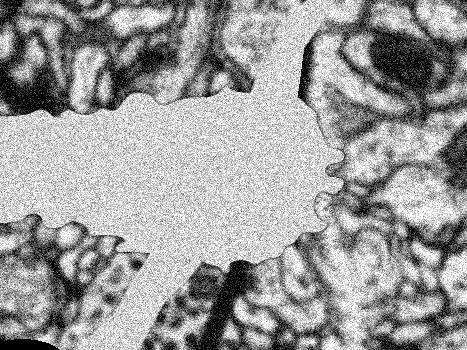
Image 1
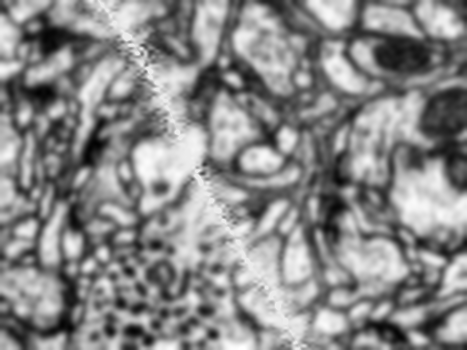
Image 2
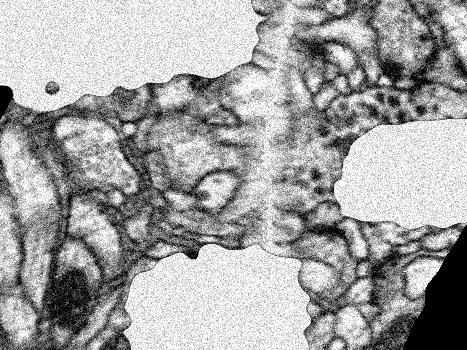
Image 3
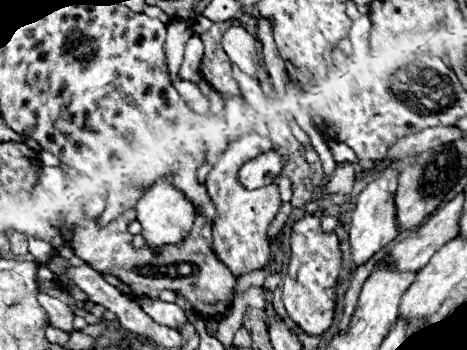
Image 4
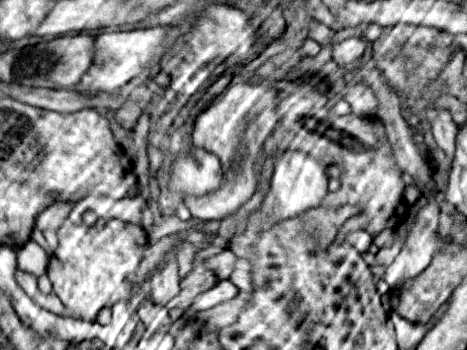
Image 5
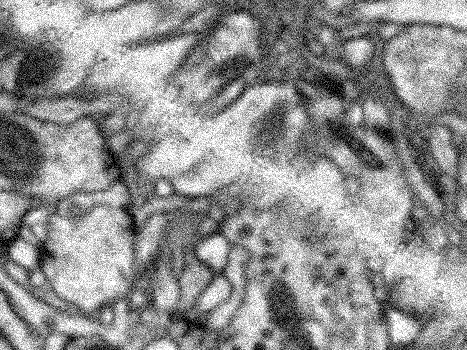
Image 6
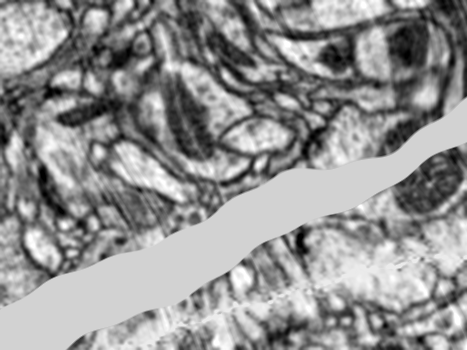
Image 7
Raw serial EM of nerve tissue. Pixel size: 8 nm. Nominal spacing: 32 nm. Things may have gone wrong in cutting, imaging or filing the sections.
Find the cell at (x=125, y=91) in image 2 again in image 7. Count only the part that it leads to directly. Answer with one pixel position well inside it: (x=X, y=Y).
(x=68, y=81)

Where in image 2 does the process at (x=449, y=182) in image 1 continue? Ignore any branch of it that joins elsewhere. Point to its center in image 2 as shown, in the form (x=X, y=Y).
(x=439, y=209)

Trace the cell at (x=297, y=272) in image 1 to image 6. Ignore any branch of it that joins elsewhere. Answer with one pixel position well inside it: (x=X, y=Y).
(x=165, y=294)

